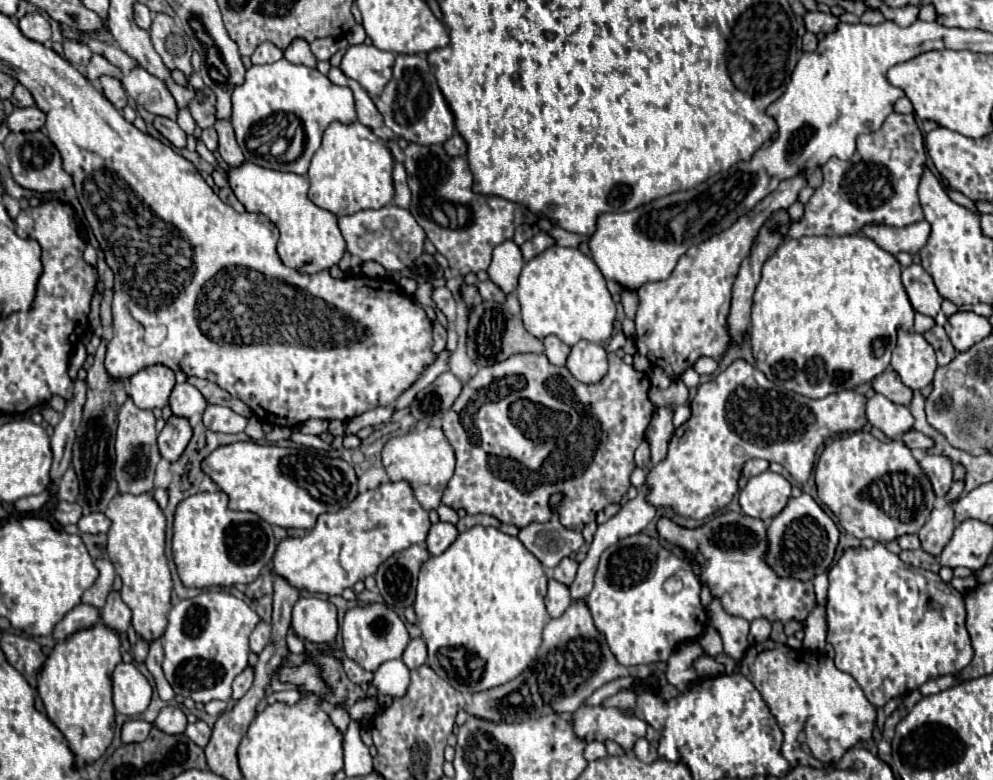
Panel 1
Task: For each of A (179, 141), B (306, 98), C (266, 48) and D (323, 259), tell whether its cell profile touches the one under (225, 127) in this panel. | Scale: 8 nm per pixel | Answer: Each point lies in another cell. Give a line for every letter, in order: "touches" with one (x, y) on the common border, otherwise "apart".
A: apart
B: touches (237, 141)
C: apart
D: touches (238, 166)

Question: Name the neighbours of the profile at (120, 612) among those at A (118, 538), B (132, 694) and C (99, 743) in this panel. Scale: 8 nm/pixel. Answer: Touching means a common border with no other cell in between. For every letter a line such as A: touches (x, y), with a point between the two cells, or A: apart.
A: touches (128, 607)
B: apart
C: touches (112, 631)

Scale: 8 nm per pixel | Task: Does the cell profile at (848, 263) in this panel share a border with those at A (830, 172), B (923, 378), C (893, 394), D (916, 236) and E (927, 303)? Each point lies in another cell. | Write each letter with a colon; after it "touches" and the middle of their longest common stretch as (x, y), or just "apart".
A: touches (824, 234)
B: touches (897, 341)
C: touches (879, 373)
D: touches (877, 243)
E: touches (906, 290)

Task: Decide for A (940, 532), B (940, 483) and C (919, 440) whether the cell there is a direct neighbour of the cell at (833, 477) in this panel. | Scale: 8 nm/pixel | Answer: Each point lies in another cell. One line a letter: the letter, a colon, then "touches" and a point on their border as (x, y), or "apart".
A: touches (927, 519)
B: touches (928, 479)
C: touches (905, 443)

